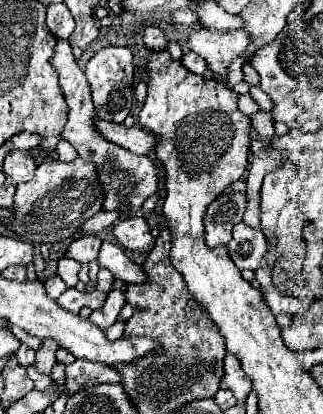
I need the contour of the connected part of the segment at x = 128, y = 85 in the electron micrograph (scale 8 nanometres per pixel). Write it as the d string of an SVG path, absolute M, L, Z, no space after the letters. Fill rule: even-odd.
M104 47L100 49L86 64L85 74L87 76L92 101L96 112L100 113L100 119L122 123L132 105L132 81L134 81L134 69L132 69L132 53L128 47ZM106 91L106 93L104 93Z

